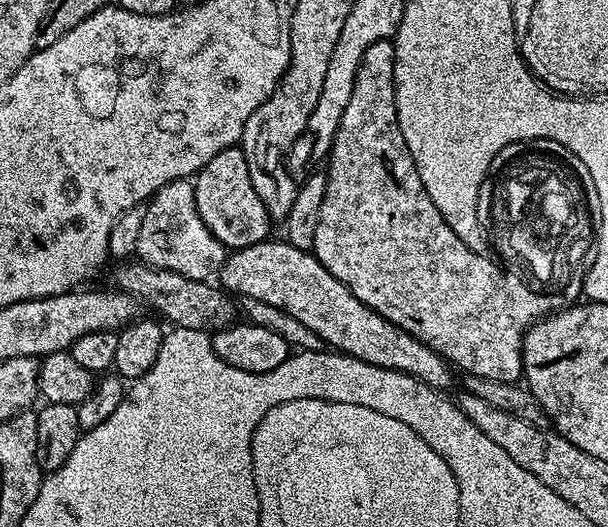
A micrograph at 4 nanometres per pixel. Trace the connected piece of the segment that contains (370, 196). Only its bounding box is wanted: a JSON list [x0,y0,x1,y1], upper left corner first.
[312,40,560,382]

